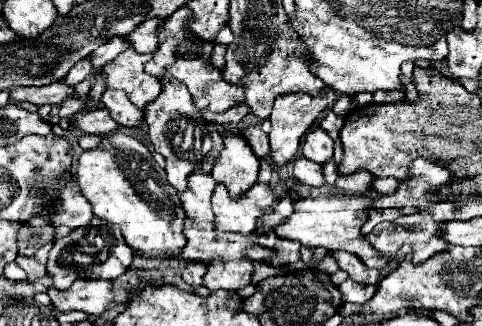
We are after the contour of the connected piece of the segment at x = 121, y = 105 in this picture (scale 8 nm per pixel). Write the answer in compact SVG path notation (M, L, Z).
M105 90L101 102L111 112L111 118L117 120L121 126L133 128L133 126L141 124L143 110L139 110L135 104L131 104L131 100L125 96L125 92L121 92L121 90Z

